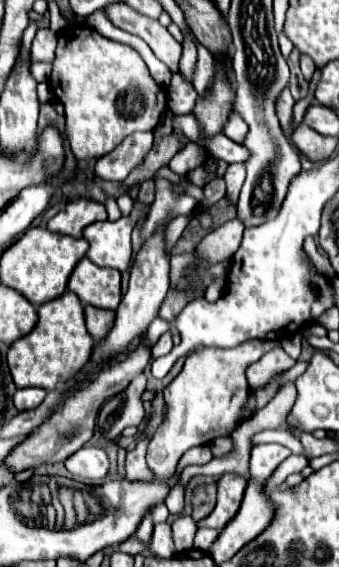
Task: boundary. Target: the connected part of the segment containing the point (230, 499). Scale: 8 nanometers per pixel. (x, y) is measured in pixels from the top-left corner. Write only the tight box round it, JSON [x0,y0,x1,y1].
[198,474,246,530]

